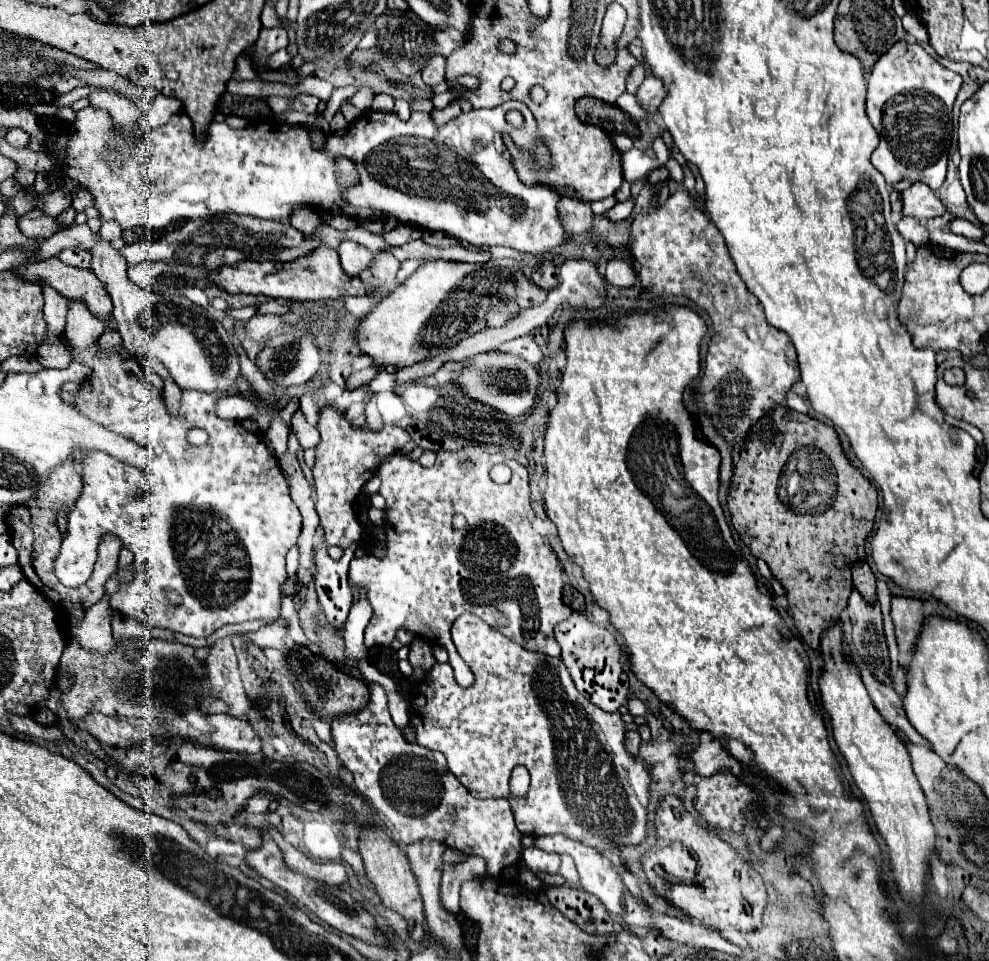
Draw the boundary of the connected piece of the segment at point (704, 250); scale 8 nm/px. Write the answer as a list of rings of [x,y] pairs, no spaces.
[[[676,191],[674,195],[668,197],[664,205],[656,205],[646,213],[638,213],[632,221],[628,245],[630,245],[632,267],[638,273],[644,289],[652,291],[656,297],[684,295],[710,315],[716,337],[708,345],[706,369],[698,385],[700,391],[698,401],[704,405],[704,411],[712,415],[716,429],[728,439],[730,447],[740,449],[744,445],[744,437],[752,427],[752,423],[756,423],[766,411],[772,411],[774,405],[786,405],[784,395],[786,391],[790,391],[792,383],[800,377],[792,341],[786,337],[784,331],[768,325],[762,305],[756,301],[756,297],[746,289],[744,281],[740,279],[734,261],[726,249],[724,237],[720,235],[716,225],[702,211],[694,207],[688,191]]]

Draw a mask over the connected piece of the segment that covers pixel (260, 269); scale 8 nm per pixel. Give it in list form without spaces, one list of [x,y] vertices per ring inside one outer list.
[[[320,245],[312,253],[298,257],[294,261],[288,261],[288,263],[244,261],[244,265],[220,269],[220,273],[212,275],[208,281],[224,287],[230,293],[254,293],[254,295],[274,297],[274,299],[288,299],[288,301],[342,299],[342,297],[350,297],[350,295],[360,297],[360,295],[376,293],[376,288],[372,284],[367,285],[360,278],[348,277],[340,267],[338,251],[328,245]]]

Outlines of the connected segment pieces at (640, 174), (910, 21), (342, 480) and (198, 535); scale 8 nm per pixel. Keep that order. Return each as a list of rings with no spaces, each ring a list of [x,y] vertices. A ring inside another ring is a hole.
[[[630,149],[626,153],[622,153],[622,171],[624,171],[624,179],[632,185],[638,181],[644,181],[650,171],[654,169],[654,159],[648,157],[644,151],[640,149]]]
[[[906,13],[902,17],[902,25],[904,25],[908,37],[916,39],[918,43],[928,43],[928,31],[926,31],[926,27],[916,17],[912,17],[910,13]]]
[[[324,405],[318,411],[318,431],[322,439],[316,447],[316,465],[312,473],[318,495],[316,511],[320,515],[320,525],[326,533],[326,543],[338,545],[342,549],[348,549],[352,545],[358,547],[366,539],[366,531],[364,525],[358,521],[352,503],[360,495],[362,487],[376,475],[378,465],[382,465],[384,459],[388,459],[390,455],[398,453],[410,441],[410,435],[396,425],[384,425],[380,431],[370,431],[368,427],[354,427],[332,405]]]
[[[92,345],[78,355],[80,363],[92,367],[92,375],[76,393],[76,409],[106,429],[138,445],[146,445],[154,457],[146,471],[132,469],[106,453],[90,453],[82,461],[84,489],[68,515],[68,535],[62,541],[60,557],[54,565],[56,577],[66,587],[88,583],[98,557],[98,545],[102,537],[110,533],[134,555],[132,581],[122,583],[116,593],[108,595],[110,609],[136,619],[144,629],[160,627],[192,637],[210,637],[224,625],[276,619],[280,615],[280,587],[286,581],[284,559],[300,535],[302,517],[290,497],[278,459],[266,449],[264,437],[246,431],[238,421],[218,417],[218,395],[210,393],[182,391],[180,417],[174,419],[166,411],[162,393],[148,383],[140,363],[130,357],[126,349],[118,349],[106,359],[98,359],[96,353],[98,345]],[[190,427],[206,429],[210,435],[208,445],[190,447],[186,441],[186,431]],[[138,491],[146,493],[140,501],[134,499]],[[168,591],[178,593],[182,603],[170,603]]]

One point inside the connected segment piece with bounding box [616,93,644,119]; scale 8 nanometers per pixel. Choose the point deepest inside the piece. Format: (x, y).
(628, 104)

